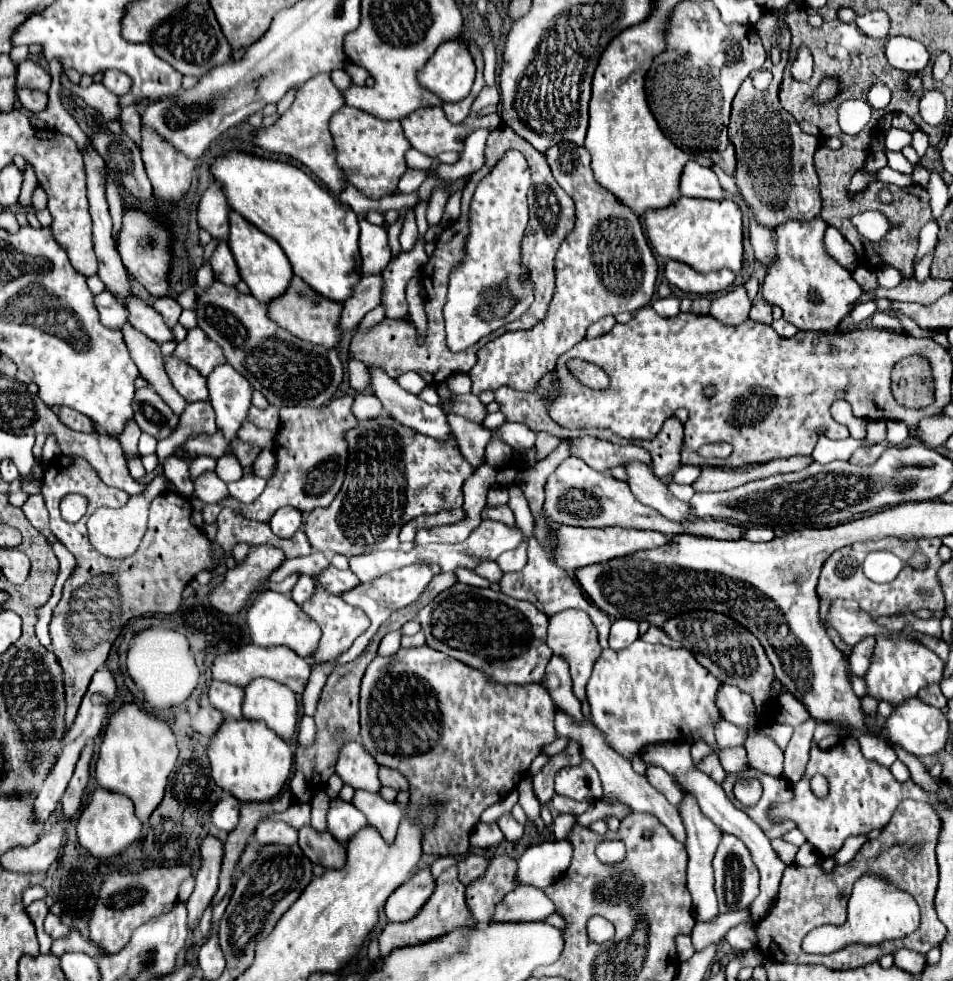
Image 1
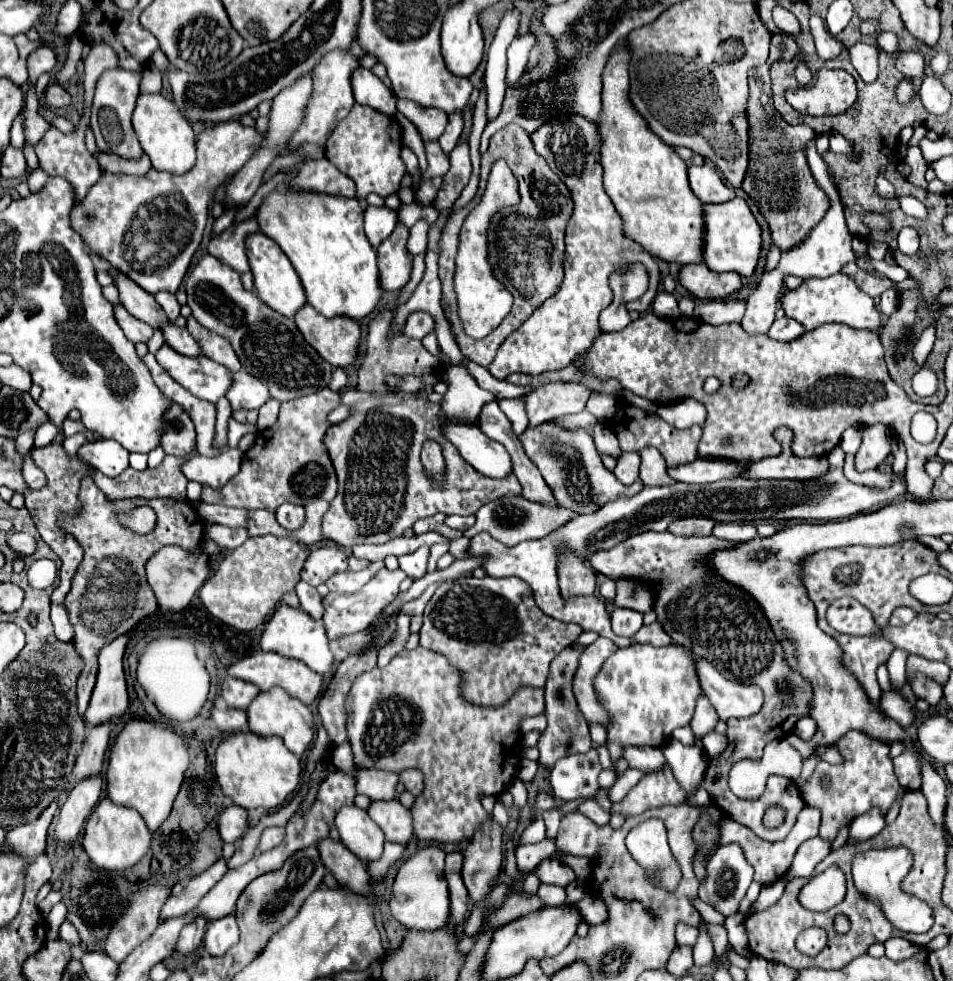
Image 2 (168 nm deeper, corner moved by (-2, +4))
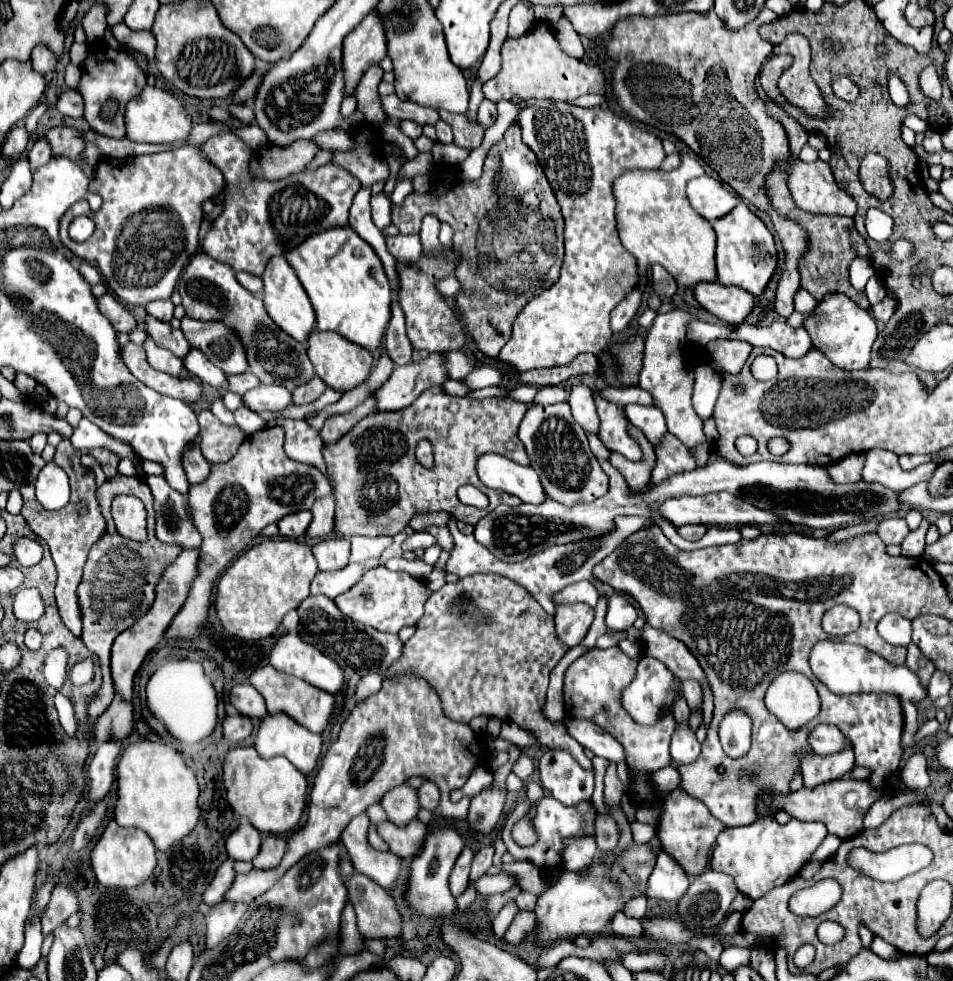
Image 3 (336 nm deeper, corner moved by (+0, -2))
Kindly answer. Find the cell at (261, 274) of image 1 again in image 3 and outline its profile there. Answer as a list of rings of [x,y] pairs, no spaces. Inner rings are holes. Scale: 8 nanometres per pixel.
[[[272,257],[266,265],[262,281],[264,281],[264,307],[266,307],[268,315],[274,319],[274,323],[282,331],[292,335],[296,341],[304,343],[316,325],[316,317],[314,317],[310,299],[308,299],[304,287],[300,285],[294,269],[288,265],[288,261],[284,257]]]

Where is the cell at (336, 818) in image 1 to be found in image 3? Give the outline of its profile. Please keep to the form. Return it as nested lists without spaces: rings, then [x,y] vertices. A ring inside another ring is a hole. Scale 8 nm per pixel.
[[[366,813],[354,817],[350,825],[342,831],[342,843],[350,855],[354,869],[370,879],[374,879],[380,887],[388,889],[394,885],[400,873],[400,857],[394,853],[382,853],[368,843],[370,819]]]

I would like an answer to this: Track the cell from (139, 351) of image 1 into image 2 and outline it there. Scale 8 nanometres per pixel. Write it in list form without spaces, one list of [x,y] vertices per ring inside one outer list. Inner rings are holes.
[[[116,303],[116,305],[114,305],[114,317],[116,317],[118,325],[122,327],[122,331],[126,333],[126,337],[128,337],[132,343],[138,343],[138,341],[146,343],[146,341],[152,337],[152,333],[154,333],[152,327],[148,327],[146,323],[140,323],[140,319],[136,319],[134,315],[130,315],[130,313],[124,309],[122,303]]]

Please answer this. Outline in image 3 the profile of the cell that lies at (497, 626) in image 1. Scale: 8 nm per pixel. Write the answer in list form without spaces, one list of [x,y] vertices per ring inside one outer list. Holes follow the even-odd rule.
[[[470,575],[458,583],[446,583],[428,597],[424,615],[416,623],[416,633],[404,643],[402,657],[386,671],[386,675],[414,671],[436,689],[450,719],[470,723],[474,717],[486,715],[514,721],[520,727],[534,731],[542,747],[566,749],[584,769],[593,771],[592,761],[584,755],[582,745],[578,745],[578,741],[566,733],[564,725],[550,723],[540,713],[540,707],[546,699],[548,675],[566,655],[566,651],[566,645],[558,641],[554,617],[548,615],[522,585],[502,575]]]

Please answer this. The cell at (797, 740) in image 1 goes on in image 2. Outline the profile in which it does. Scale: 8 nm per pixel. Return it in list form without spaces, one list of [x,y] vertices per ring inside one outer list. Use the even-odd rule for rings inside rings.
[[[804,717],[796,723],[794,727],[794,733],[800,735],[802,739],[812,739],[812,735],[816,733],[816,721],[812,717]]]

